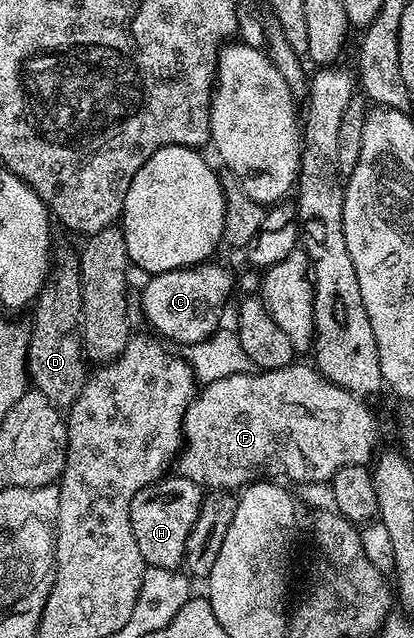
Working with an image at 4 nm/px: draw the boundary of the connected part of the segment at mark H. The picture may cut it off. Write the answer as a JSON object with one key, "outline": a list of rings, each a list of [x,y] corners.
{"outline":[[[168,475],[153,485],[142,487],[138,495],[130,503],[130,527],[134,527],[134,539],[138,542],[138,551],[142,551],[145,566],[154,569],[179,570],[184,564],[186,539],[190,535],[190,527],[194,527],[194,519],[198,519],[202,490],[190,479],[179,475]]]}

